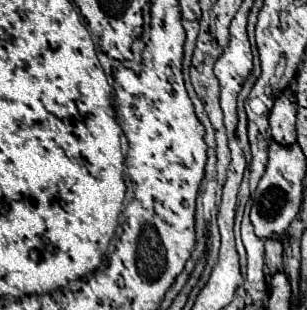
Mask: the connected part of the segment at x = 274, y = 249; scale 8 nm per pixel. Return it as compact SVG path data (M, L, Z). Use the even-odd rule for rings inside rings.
M278 235L266 241L266 269L270 275L282 269L282 239L278 239Z

